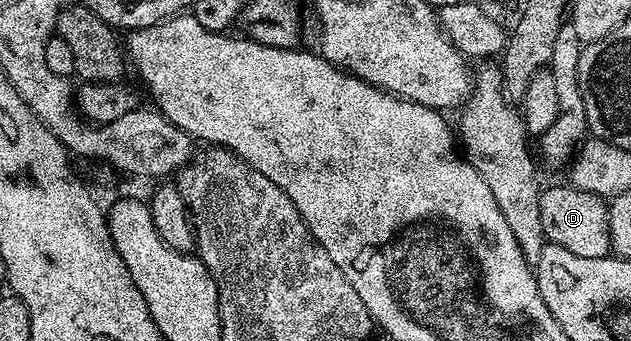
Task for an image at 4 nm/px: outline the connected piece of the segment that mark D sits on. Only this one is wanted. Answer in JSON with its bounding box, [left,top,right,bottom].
[540,183,611,259]

